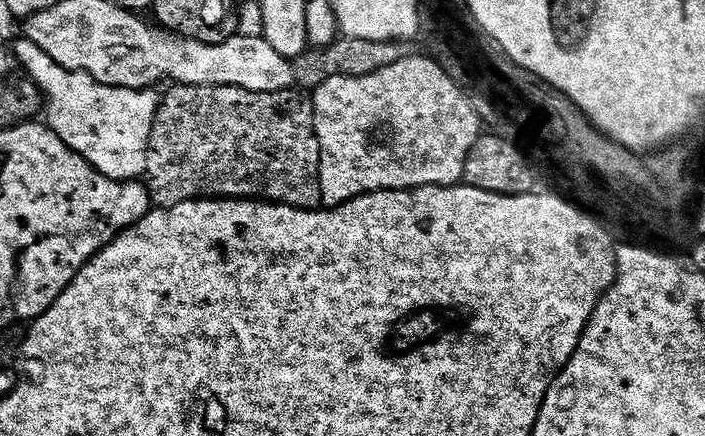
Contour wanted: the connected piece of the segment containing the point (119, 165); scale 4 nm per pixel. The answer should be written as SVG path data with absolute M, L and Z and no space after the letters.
M49 63L40 72L39 83L46 92L46 123L66 146L92 164L106 178L136 182L148 171L148 143L156 111L161 102L151 88L115 88L98 82L92 76L67 72Z

